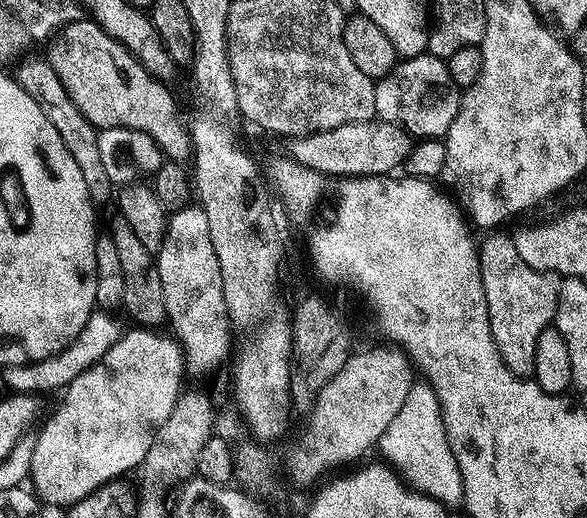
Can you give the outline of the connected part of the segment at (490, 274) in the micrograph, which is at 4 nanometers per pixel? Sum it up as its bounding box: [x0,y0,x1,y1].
[477,234,558,378]

